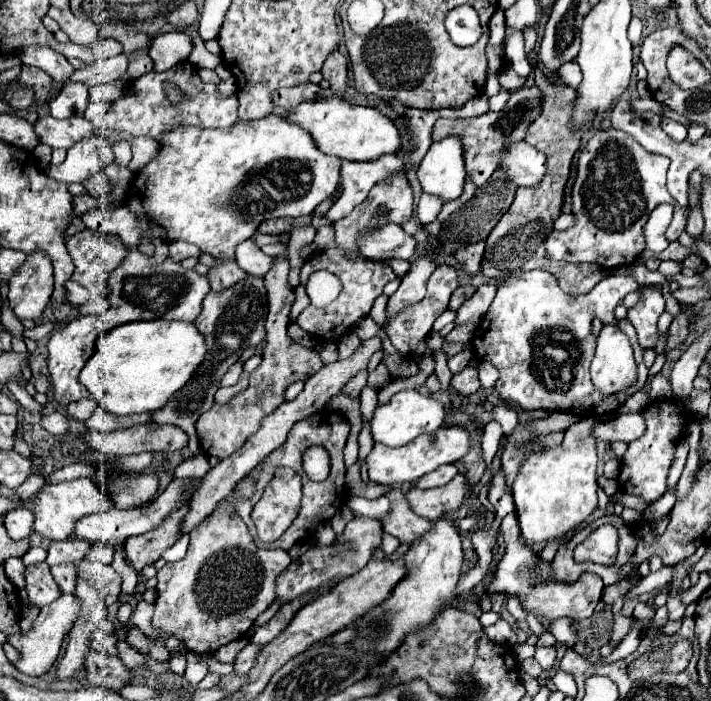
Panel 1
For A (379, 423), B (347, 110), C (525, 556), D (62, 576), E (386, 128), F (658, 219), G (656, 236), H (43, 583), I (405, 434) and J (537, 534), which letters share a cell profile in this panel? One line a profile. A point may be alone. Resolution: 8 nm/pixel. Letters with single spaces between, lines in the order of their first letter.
A I
B E
C
D
F G
H
J

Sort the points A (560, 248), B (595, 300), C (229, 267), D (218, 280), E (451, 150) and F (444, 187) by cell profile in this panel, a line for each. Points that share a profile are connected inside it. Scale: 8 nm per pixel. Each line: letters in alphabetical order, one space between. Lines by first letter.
A
B
C D
E F

